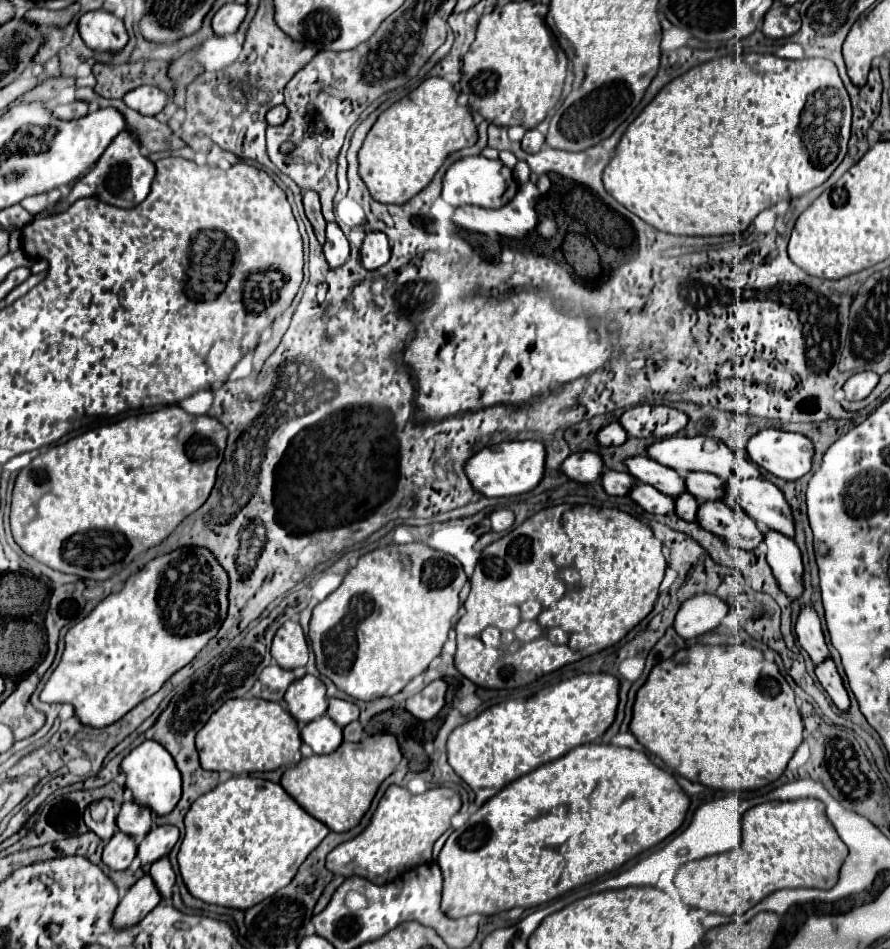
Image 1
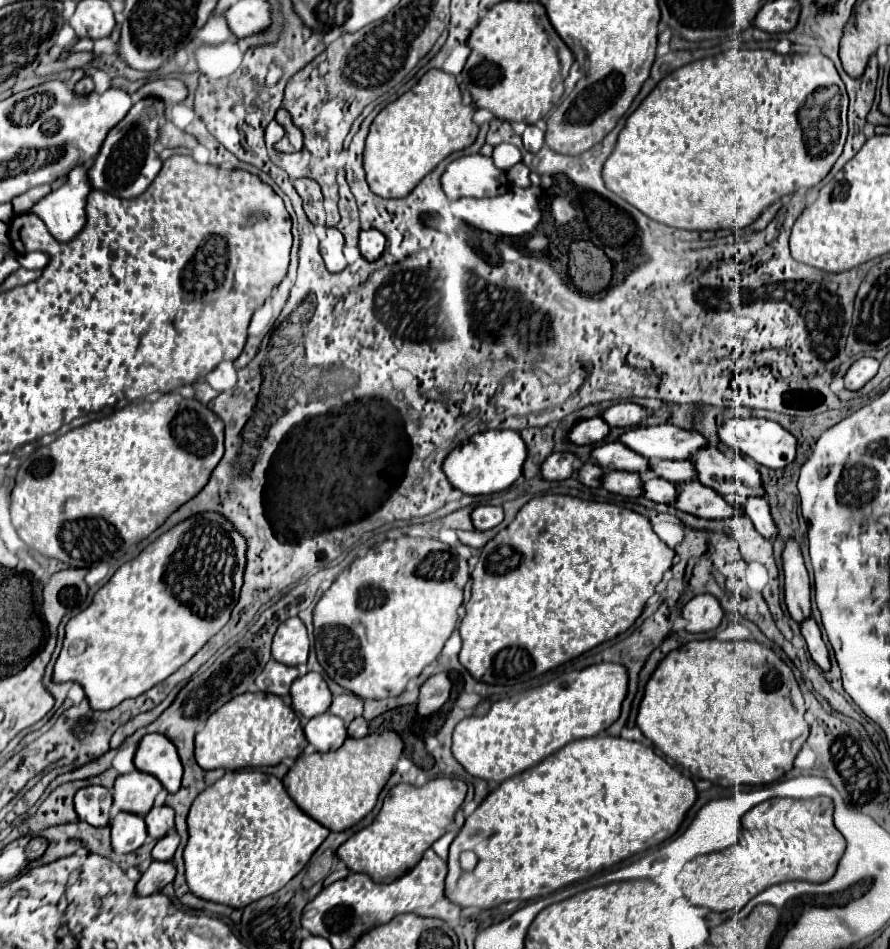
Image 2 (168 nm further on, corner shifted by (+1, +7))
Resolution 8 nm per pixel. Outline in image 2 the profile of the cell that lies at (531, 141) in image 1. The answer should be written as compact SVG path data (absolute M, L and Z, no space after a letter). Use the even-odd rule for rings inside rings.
M528 125L526 131L522 133L522 141L524 141L526 151L538 153L544 145L544 131L540 131L536 125Z

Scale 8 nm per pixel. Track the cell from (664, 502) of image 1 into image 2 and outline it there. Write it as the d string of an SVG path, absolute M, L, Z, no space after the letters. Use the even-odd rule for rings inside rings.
M608 471L602 477L602 487L624 497L640 497L640 475L630 471Z

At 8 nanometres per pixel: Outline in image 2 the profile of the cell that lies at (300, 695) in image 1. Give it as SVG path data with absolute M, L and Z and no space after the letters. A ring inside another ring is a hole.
M306 673L292 683L292 709L304 719L312 719L328 711L332 703L330 689L320 673Z

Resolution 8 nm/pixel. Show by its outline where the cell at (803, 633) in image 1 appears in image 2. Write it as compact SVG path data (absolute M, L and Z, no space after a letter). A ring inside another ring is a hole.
M788 539L782 549L782 569L784 601L794 621L800 623L804 617L810 617L810 579L796 539Z

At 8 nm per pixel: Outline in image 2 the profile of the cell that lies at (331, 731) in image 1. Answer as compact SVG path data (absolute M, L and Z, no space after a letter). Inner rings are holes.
M322 713L314 717L304 727L306 739L316 747L316 751L336 751L346 741L346 725L332 713Z

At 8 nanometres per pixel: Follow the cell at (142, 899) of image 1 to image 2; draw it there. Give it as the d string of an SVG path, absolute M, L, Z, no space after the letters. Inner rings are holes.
M152 861L152 865L142 873L138 881L138 895L158 893L164 885L172 883L176 877L174 861Z

